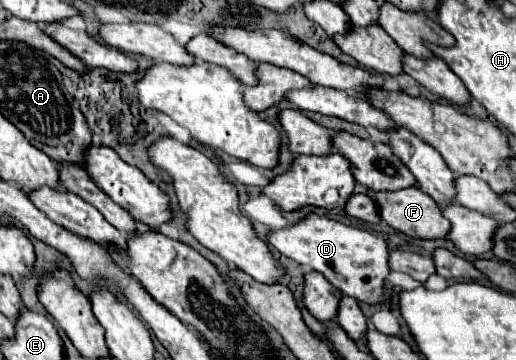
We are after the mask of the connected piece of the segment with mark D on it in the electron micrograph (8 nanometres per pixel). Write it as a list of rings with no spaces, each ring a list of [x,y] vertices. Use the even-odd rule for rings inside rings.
[[[311,212],[287,228],[271,230],[267,234],[267,242],[279,254],[295,260],[297,264],[303,264],[321,272],[343,294],[363,300],[367,304],[377,304],[381,300],[383,280],[389,272],[389,266],[387,266],[389,250],[381,236],[375,236],[361,228],[345,226],[341,222],[329,220],[327,216],[319,216]]]

